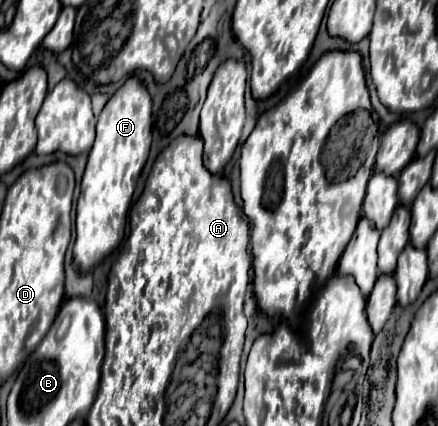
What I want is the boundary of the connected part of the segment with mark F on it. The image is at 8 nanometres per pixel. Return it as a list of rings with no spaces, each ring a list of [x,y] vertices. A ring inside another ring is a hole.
[[[132,75],[108,99],[98,123],[96,141],[90,149],[86,171],[82,177],[80,197],[76,205],[76,245],[74,263],[82,271],[90,271],[108,253],[112,253],[126,231],[126,215],[136,187],[136,179],[148,159],[152,143],[152,99],[144,83]]]

